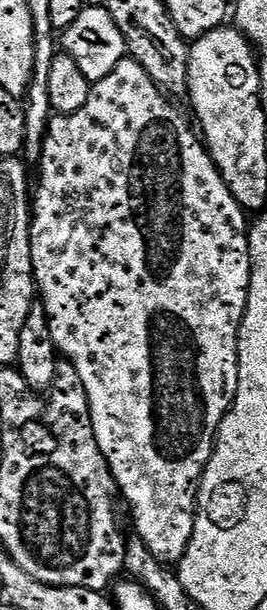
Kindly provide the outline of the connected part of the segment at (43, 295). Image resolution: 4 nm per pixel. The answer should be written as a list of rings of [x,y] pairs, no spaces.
[[[125,56],[115,68],[114,72],[103,79],[101,82],[92,83],[87,104],[79,108],[79,112],[62,117],[57,130],[50,129],[45,136],[44,150],[39,161],[41,168],[41,187],[34,189],[31,194],[31,225],[29,227],[29,239],[31,240],[31,264],[33,265],[33,281],[36,293],[39,295],[40,305],[45,307],[46,316],[49,320],[50,336],[54,348],[62,359],[65,358],[73,365],[73,370],[77,373],[80,389],[85,391],[89,401],[89,414],[93,425],[93,439],[99,444],[103,456],[109,462],[109,471],[113,473],[114,480],[117,481],[117,489],[120,497],[129,501],[129,510],[133,513],[133,526],[136,537],[141,538],[143,544],[150,553],[164,564],[180,563],[181,557],[187,552],[187,548],[193,539],[195,532],[195,515],[197,512],[197,496],[201,488],[201,478],[205,475],[207,464],[213,455],[213,443],[217,440],[217,432],[221,428],[221,421],[227,416],[227,412],[233,407],[233,401],[237,398],[239,388],[239,328],[243,324],[243,316],[247,308],[249,299],[249,285],[251,284],[251,256],[249,255],[249,236],[247,233],[246,211],[242,210],[235,196],[227,188],[227,184],[221,179],[221,173],[217,171],[217,165],[209,157],[209,151],[199,141],[198,135],[189,131],[189,126],[185,123],[185,118],[172,106],[170,99],[166,97],[163,90],[136,61],[136,59]]]

